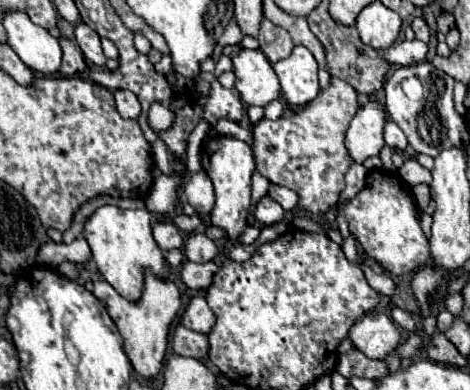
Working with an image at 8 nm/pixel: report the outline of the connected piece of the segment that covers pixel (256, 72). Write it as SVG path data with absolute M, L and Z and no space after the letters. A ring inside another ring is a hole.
M240 49L232 53L230 59L236 73L234 87L240 91L240 99L246 105L264 107L280 97L276 71L260 49Z

